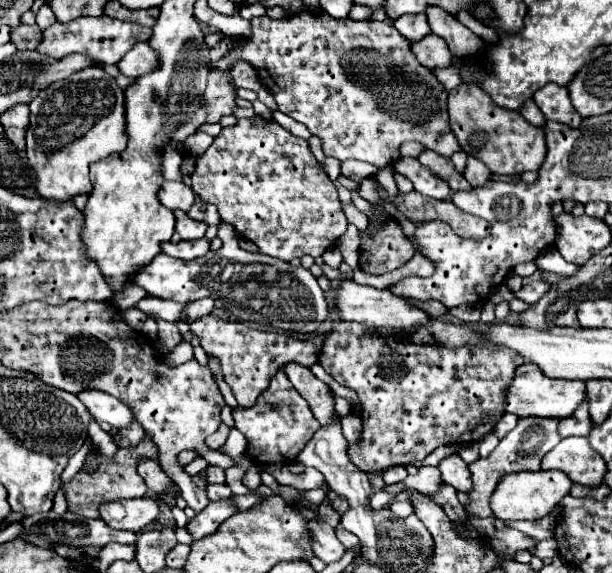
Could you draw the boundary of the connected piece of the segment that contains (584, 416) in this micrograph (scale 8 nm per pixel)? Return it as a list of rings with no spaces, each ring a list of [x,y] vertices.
[[[583,401],[571,417],[559,421],[559,435],[563,439],[565,437],[579,437],[579,435],[587,437],[589,435],[589,431],[593,429],[593,423],[589,419],[589,411],[587,409],[589,409],[589,405],[587,405],[587,401]]]

